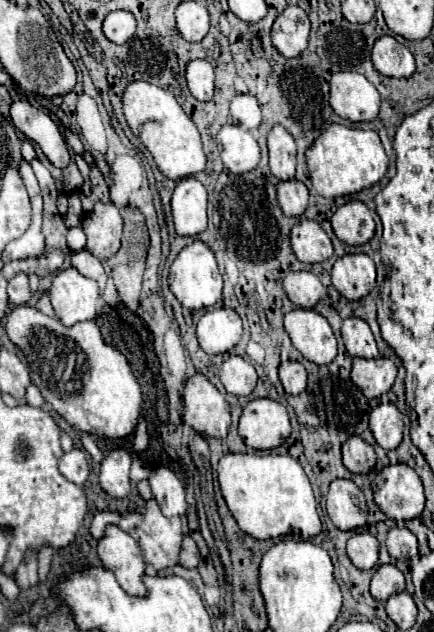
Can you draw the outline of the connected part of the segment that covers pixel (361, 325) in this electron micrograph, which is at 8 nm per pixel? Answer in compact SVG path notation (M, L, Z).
M346 318L342 322L342 340L352 358L376 358L378 346L370 326L362 318Z

